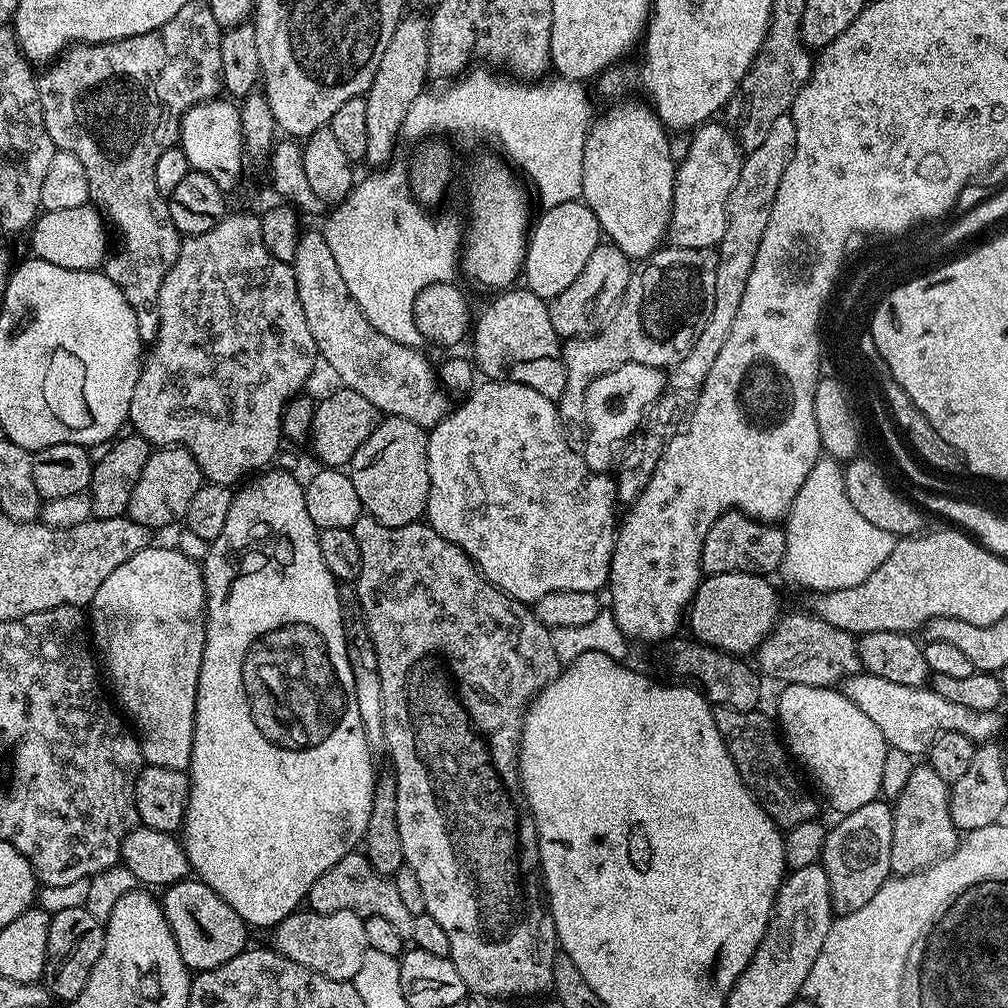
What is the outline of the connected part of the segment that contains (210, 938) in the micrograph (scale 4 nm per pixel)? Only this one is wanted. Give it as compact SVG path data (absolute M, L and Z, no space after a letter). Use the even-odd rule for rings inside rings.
M195 878L180 880L169 884L162 892L162 907L164 917L172 931L178 954L185 968L193 973L214 970L222 966L222 962L230 962L245 948L249 947L249 925L238 915L210 886ZM164 896L164 900L163 900Z

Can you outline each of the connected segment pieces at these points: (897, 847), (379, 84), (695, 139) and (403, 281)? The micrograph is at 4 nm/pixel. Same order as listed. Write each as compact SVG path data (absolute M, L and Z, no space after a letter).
M926 762L915 765L907 779L906 786L894 799L892 808L892 845L890 846L890 866L898 876L909 876L937 864L942 858L956 851L961 843L961 833L950 816L950 785Z
M405 15L398 22L390 42L382 53L382 63L374 82L364 96L366 102L366 154L363 163L384 166L393 159L392 151L396 148L396 139L401 139L406 114L414 106L414 98L425 91L429 83L428 59L430 58L430 38L428 37L428 20L425 17Z
M727 123L701 124L691 133L688 153L679 161L674 182L672 217L667 239L678 248L711 248L719 245L728 225L728 199L738 182L744 156L736 134Z
M389 163L381 167L373 176L364 181L353 183L352 193L340 201L327 213L328 221L322 225L322 231L330 250L334 250L334 262L342 270L342 279L358 302L362 314L386 338L394 338L402 346L420 348L422 339L412 317L416 295L432 283L455 281L462 264L462 245L466 239L466 228L456 216L440 216L435 220L429 209L412 195L410 172L407 167Z

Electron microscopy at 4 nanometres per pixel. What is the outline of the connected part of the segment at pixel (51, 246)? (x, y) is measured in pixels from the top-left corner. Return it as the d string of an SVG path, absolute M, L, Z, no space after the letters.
M90 204L44 212L36 218L29 233L33 250L31 253L37 259L51 262L62 269L97 271L107 259L106 230L108 228L103 215Z

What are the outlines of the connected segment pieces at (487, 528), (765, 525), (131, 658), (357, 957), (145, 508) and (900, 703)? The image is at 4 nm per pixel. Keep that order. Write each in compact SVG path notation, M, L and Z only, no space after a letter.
M485 379L480 383L477 383L461 399L465 400L457 408L455 405L448 415L428 432L428 469L430 470L430 494L426 513L428 527L433 528L442 538L446 538L446 542L454 542L454 546L462 549L495 588L501 588L507 596L523 600L529 606L535 605L538 598L546 598L546 594L554 594L554 590L582 590L599 593L608 583L612 552L616 548L618 497L615 479L611 475L592 470L584 461L583 455L568 445L568 439L564 437L564 429L560 423L557 405L550 398L542 398L538 390L530 386L522 386L518 382Z
M724 512L710 526L706 542L702 542L700 567L707 575L727 572L779 573L780 563L786 554L786 531L779 523L755 520L744 512Z
M149 546L143 548L141 552L134 554L134 558L130 558L130 562L122 562L122 566L118 566L118 570L114 570L114 574L110 574L110 578L106 578L102 582L102 586L98 586L98 594L94 594L94 598L90 605L90 611L92 611L92 616L90 612L90 640L94 645L95 651L98 653L98 660L102 665L103 675L106 677L106 680L106 675L108 675L108 680L112 683L113 690L116 691L117 701L115 700L115 703L119 705L122 709L123 715L130 721L131 727L134 729L135 735L140 741L140 753L144 756L145 765L153 764L154 766L162 766L166 770L178 770L179 772L183 772L188 767L190 754L192 753L192 739L194 738L194 710L196 709L196 695L198 694L198 674L202 670L202 650L206 646L206 590L204 589L204 573L201 565L197 563L197 561L191 560L191 558L186 554L182 554L179 548L175 546L169 546L169 548L156 547L157 546Z
M350 910L304 911L294 911L276 925L275 951L290 958L290 962L298 962L298 966L306 966L326 978L355 981L358 969L362 967L362 957L369 947L366 942L365 917Z
M157 447L149 455L146 466L142 466L138 482L134 482L134 494L130 494L126 515L128 519L150 530L164 528L175 520L183 521L194 494L198 494L203 483L205 483L204 473L200 471L198 462L194 462L194 458L185 448Z
M857 674L843 681L842 691L846 699L854 702L854 706L858 706L858 710L862 710L862 714L866 714L866 718L870 718L870 722L874 722L878 730L882 730L882 738L889 748L904 750L915 758L927 753L928 748L943 732L957 732L966 734L966 738L977 742L988 742L1000 728L999 711L979 712L958 706L955 702L946 702L946 698L942 698L942 694L938 694L930 686L902 686L899 682L890 682L886 678Z

